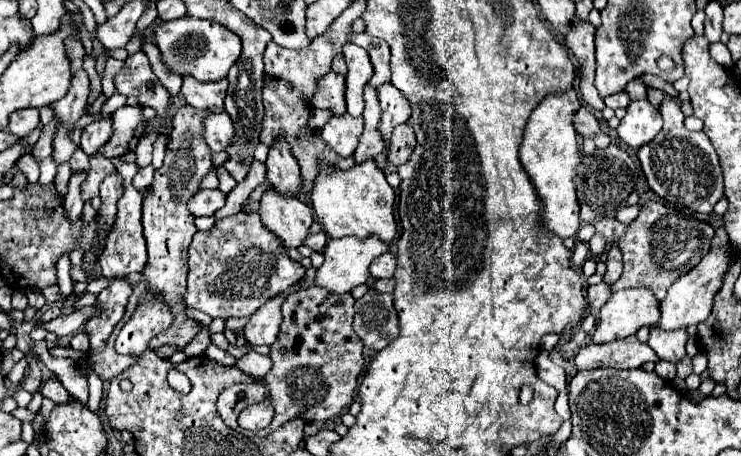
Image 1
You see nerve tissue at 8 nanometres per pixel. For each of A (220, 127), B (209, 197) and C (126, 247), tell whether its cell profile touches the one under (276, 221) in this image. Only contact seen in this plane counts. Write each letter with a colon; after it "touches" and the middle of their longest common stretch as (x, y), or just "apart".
A: apart
B: apart
C: apart

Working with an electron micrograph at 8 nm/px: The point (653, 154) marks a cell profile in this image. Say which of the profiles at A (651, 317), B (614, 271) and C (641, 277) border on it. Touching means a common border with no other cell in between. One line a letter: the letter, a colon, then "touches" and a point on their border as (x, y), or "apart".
A: apart
B: apart
C: touches (672, 206)

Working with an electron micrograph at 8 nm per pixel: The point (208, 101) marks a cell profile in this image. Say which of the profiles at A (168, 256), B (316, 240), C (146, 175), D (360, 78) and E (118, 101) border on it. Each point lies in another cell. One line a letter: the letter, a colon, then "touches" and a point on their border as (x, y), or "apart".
A: touches (199, 109)
B: apart
C: apart
D: apart
E: apart

